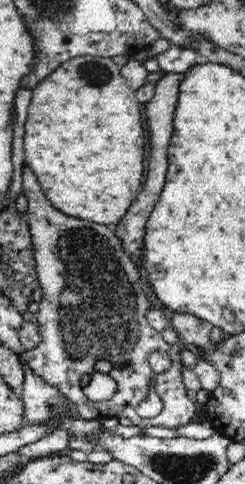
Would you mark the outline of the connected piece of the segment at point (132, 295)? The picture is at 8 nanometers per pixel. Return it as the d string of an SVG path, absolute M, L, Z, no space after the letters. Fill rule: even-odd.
M23 168L23 194L28 201L27 222L35 247L35 262L37 276L42 290L42 298L38 302L38 311L35 323L39 327L41 340L37 348L25 350L25 362L39 377L47 383L55 386L67 399L77 404L79 416L83 419L118 419L123 416L131 420L133 425L164 426L165 428L178 428L184 424L193 422L195 415L195 403L187 397L187 388L183 383L183 367L181 362L181 350L184 345L175 340L164 340L158 330L155 330L145 321L146 312L151 309L151 301L139 302L137 288L144 282L142 270L123 252L119 252L121 244L117 242L118 236L113 228L107 225L92 223L78 218L69 218L67 214L59 212L57 208L51 208L49 200L43 196L43 190L39 184L35 184L35 176L31 176L31 170ZM159 350L169 353L172 357L172 367L165 372L157 374L151 368L148 354ZM99 360L108 360L113 364L110 371L111 377L117 383L117 392L109 400L93 402L82 391L80 377L93 372L93 365ZM155 386L155 392L163 402L163 408L157 416L148 419L137 415L135 408L143 402L149 394L149 390Z

